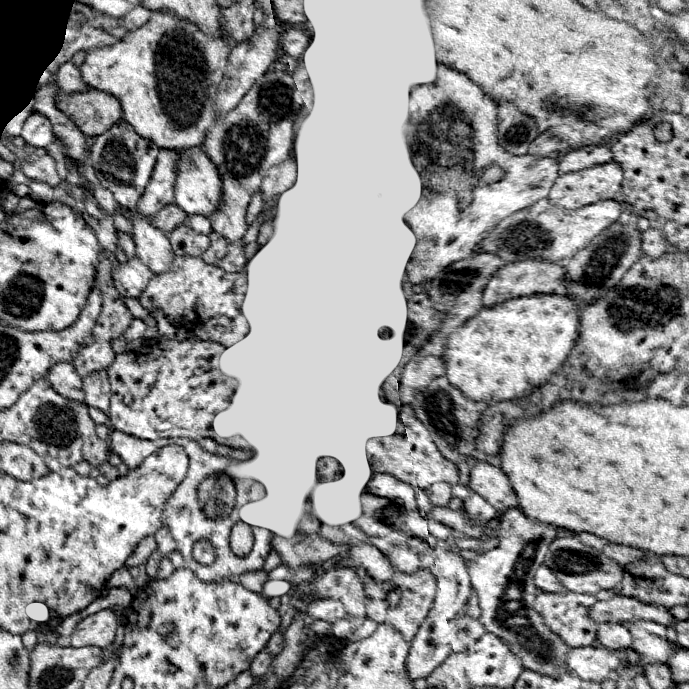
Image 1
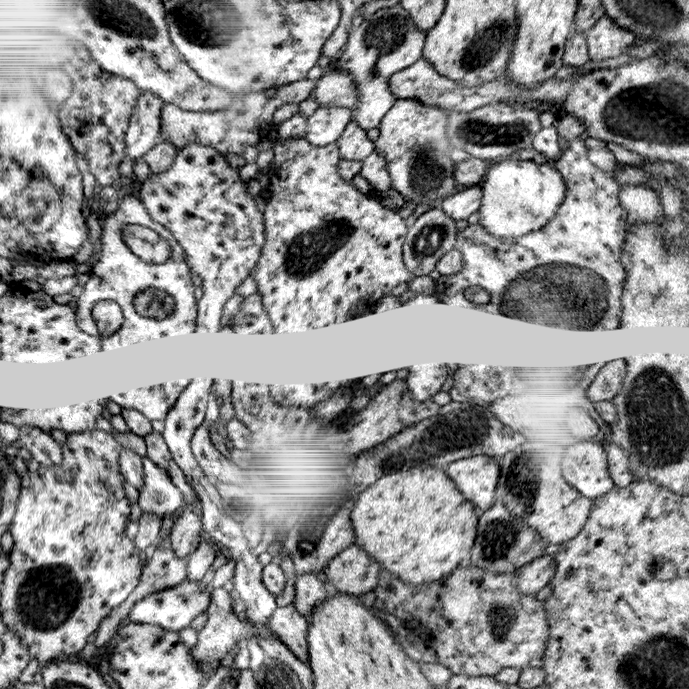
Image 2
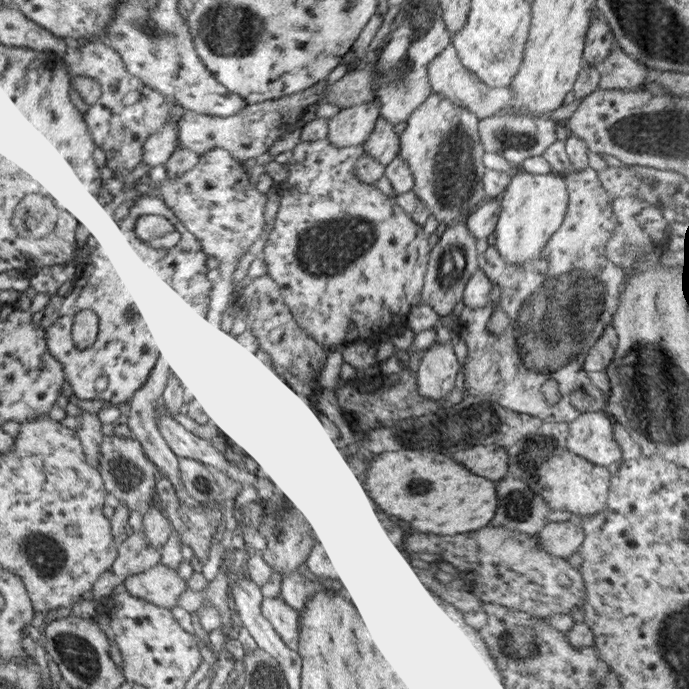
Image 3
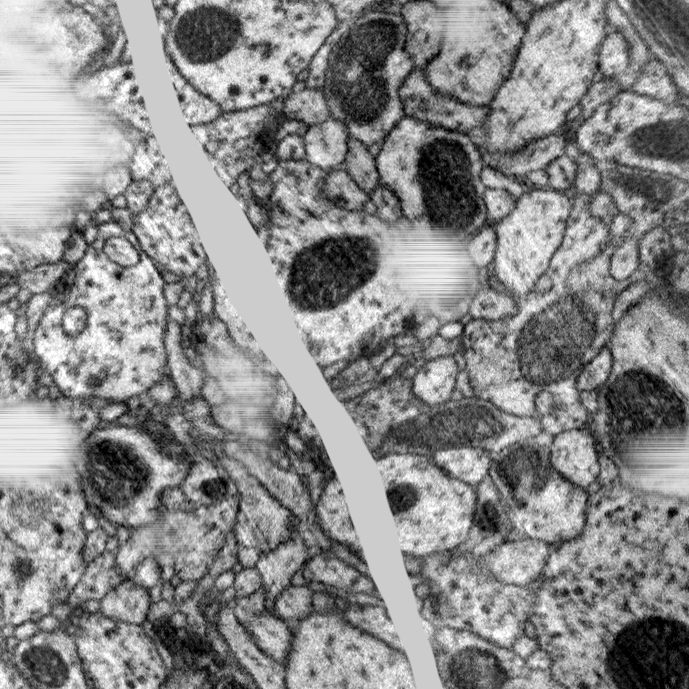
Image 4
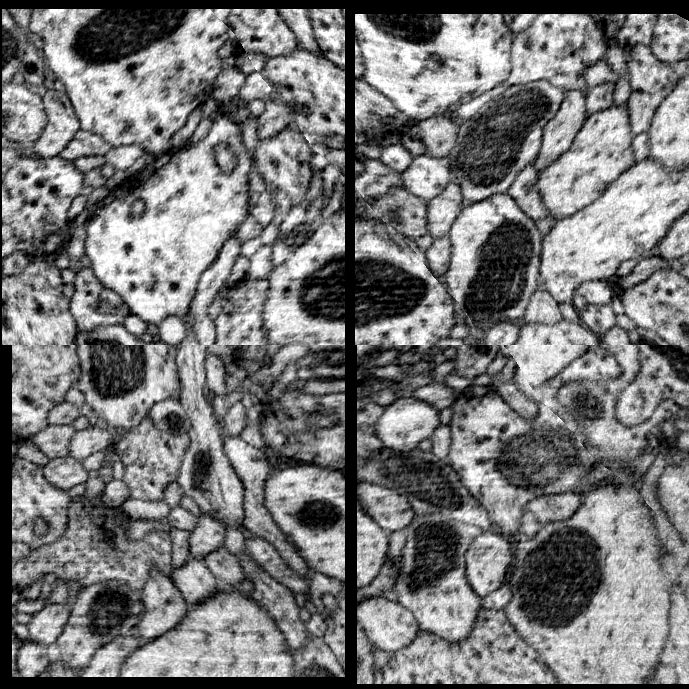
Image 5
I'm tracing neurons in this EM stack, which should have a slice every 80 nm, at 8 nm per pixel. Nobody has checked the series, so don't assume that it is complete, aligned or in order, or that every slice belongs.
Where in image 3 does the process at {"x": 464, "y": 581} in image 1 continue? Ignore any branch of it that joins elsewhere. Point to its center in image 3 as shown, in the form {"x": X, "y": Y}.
{"x": 159, "y": 587}

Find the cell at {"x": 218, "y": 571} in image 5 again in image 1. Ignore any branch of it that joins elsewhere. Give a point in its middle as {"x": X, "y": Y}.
{"x": 488, "y": 481}

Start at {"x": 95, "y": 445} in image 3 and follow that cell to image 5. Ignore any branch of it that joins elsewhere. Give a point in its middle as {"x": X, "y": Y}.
{"x": 92, "y": 305}

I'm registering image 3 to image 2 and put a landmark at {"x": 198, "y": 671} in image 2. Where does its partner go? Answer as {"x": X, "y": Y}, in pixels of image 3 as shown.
{"x": 193, "y": 650}

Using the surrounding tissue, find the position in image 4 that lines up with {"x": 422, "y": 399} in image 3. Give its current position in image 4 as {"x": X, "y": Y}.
{"x": 421, "y": 397}

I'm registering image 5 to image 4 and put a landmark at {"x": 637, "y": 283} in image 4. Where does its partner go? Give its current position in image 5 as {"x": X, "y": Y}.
{"x": 636, "y": 439}

